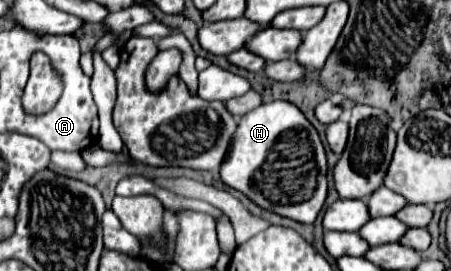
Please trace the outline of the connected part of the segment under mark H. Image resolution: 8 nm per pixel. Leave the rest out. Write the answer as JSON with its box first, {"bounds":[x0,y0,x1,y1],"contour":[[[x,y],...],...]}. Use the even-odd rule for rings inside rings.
{"bounds":[220,99,328,223],"contour":[[[282,99],[264,103],[238,121],[232,149],[228,151],[228,157],[220,169],[220,177],[228,187],[242,191],[260,207],[276,211],[300,223],[314,223],[318,217],[328,197],[326,173],[326,149],[318,131],[296,105]],[[272,153],[276,153],[276,163],[282,169],[276,169],[272,165]],[[274,171],[282,175],[274,175]],[[262,173],[268,173],[268,183],[260,181]],[[276,177],[282,177],[282,181],[276,183]]]}

